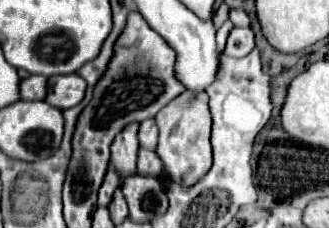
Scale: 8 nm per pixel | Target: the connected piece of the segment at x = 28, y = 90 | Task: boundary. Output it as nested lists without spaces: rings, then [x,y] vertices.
[[[29,75],[19,85],[19,97],[23,101],[41,101],[47,95],[47,79],[43,75]]]

